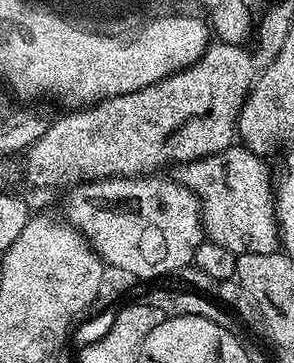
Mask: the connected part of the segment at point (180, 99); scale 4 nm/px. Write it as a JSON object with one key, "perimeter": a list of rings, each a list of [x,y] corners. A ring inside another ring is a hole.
{"perimeter":[[[223,42],[209,43],[198,62],[154,82],[154,86],[134,90],[134,94],[100,100],[96,104],[69,111],[69,116],[57,115],[46,134],[42,134],[42,138],[38,138],[38,142],[23,153],[25,182],[36,188],[68,190],[77,184],[87,184],[89,180],[108,180],[112,176],[147,178],[164,170],[160,168],[171,169],[189,164],[192,160],[213,156],[233,147],[238,136],[236,123],[240,121],[244,99],[252,91],[258,75],[256,60],[246,49]]]}

